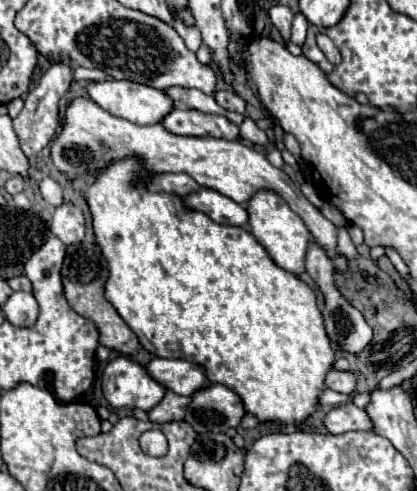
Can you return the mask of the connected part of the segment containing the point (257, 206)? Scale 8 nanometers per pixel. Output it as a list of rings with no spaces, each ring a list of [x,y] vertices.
[[[260,189],[246,203],[246,211],[250,217],[248,219],[250,233],[266,247],[272,261],[290,273],[296,273],[296,275],[302,273],[310,231],[302,223],[302,219],[290,209],[290,205],[286,205],[286,201],[282,201],[282,197],[278,197],[278,193],[270,191],[270,189]]]

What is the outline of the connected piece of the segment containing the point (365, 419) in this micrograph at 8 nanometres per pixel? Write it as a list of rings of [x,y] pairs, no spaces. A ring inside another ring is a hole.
[[[352,401],[342,407],[332,409],[326,415],[326,427],[332,435],[340,435],[346,431],[358,431],[358,429],[370,431],[372,425],[374,423],[370,421],[370,415],[364,409],[358,409]]]

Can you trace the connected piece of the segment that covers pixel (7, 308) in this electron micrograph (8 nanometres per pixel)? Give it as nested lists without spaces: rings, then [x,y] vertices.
[[[16,291],[2,305],[6,319],[16,327],[30,327],[38,317],[38,303],[30,291]]]

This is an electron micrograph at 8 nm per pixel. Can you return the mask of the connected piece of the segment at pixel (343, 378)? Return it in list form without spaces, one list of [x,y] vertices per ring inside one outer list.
[[[330,369],[330,373],[326,375],[326,387],[334,389],[338,393],[352,395],[356,391],[356,373],[354,371]]]

